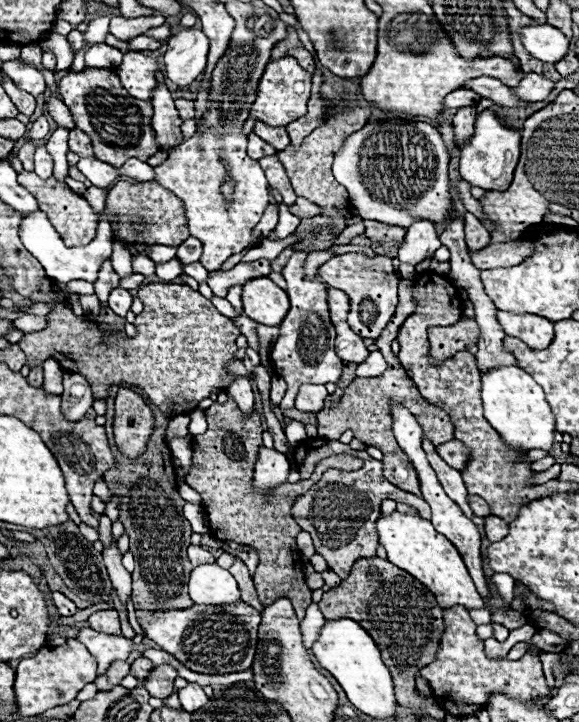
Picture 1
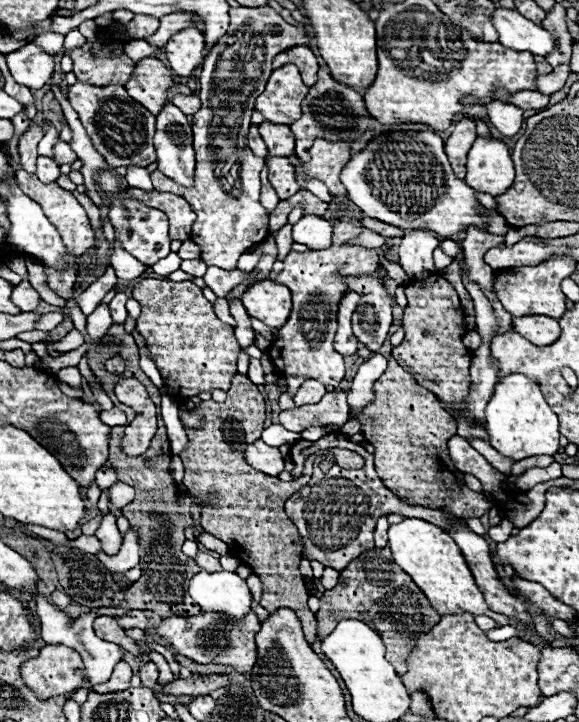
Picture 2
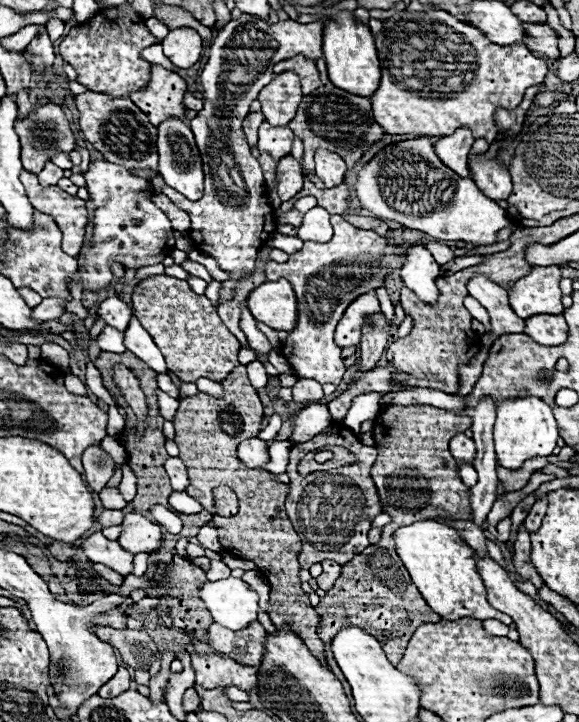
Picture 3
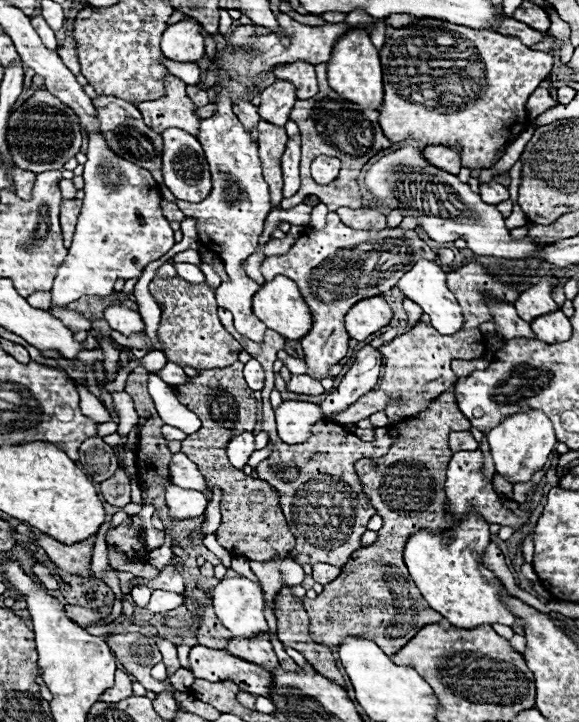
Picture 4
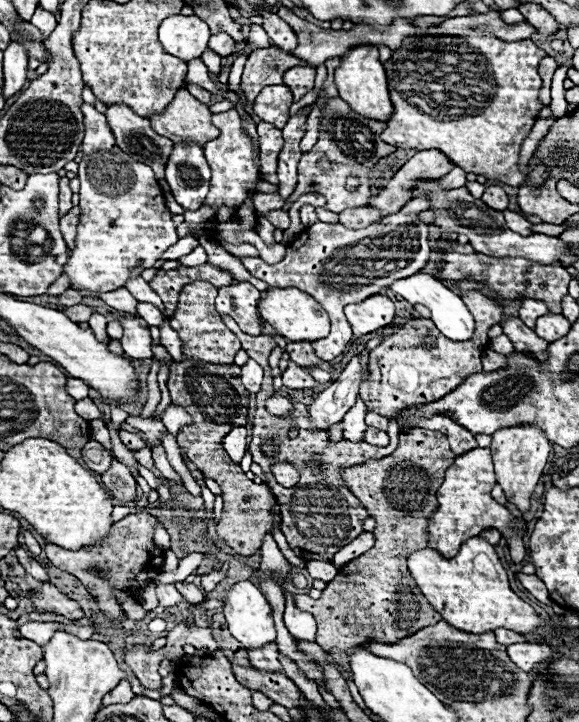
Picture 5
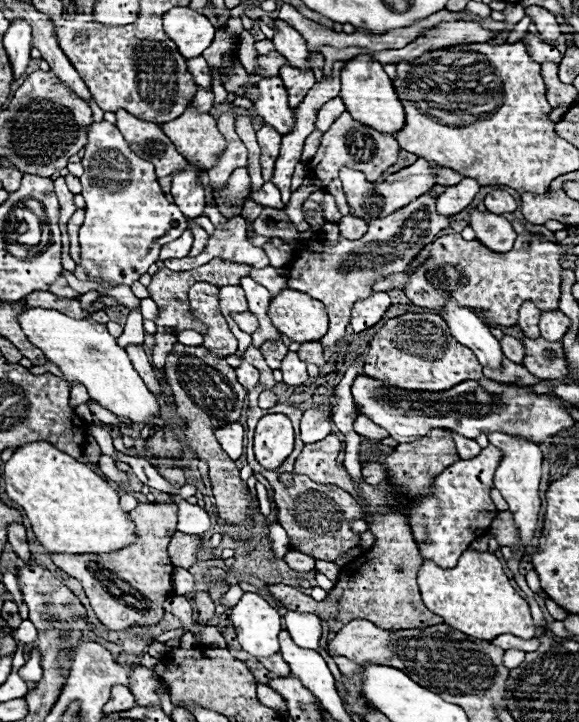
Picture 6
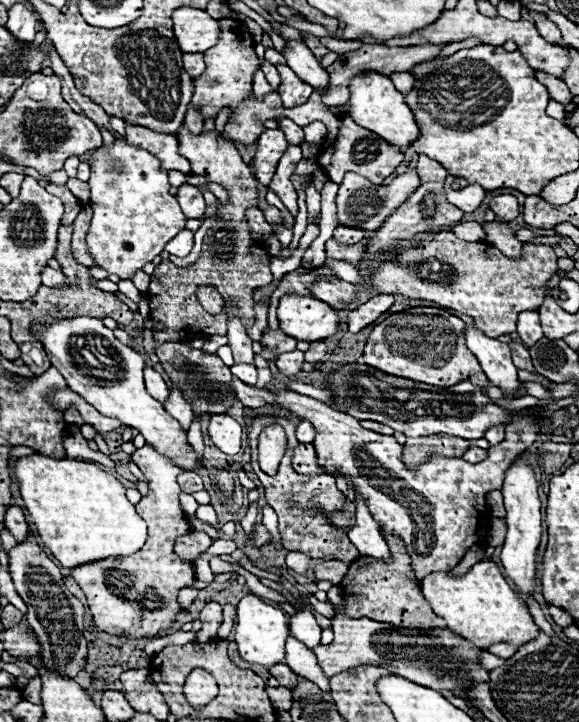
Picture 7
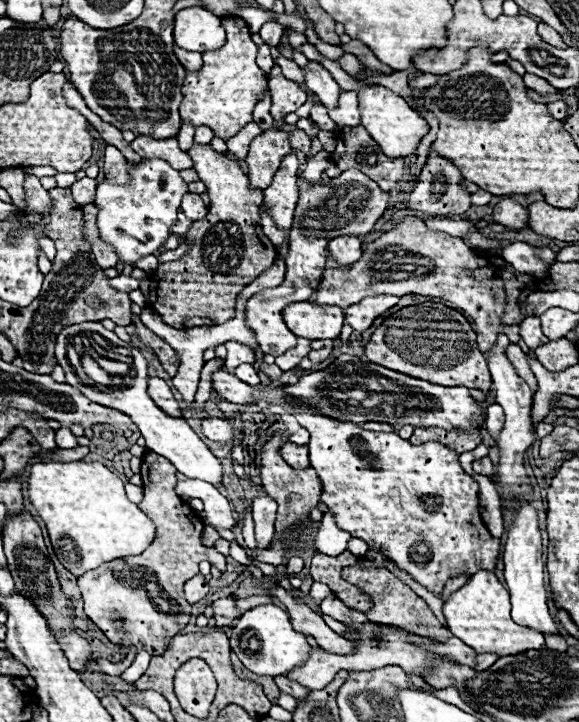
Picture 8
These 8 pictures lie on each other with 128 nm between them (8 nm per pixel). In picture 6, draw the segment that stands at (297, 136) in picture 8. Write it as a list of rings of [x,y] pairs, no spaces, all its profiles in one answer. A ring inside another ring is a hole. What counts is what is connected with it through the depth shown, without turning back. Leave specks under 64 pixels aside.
[[[278,76],[262,78],[258,82],[260,88],[260,100],[256,102],[258,114],[264,118],[266,124],[274,126],[280,134],[290,134],[294,130],[294,114],[292,108],[286,106],[286,90],[282,86],[282,80]]]

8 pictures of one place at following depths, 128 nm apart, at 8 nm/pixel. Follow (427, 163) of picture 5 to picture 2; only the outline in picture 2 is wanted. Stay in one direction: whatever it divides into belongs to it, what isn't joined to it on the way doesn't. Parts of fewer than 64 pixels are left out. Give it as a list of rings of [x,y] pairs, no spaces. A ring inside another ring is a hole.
[[[462,118],[456,124],[456,130],[452,132],[452,136],[444,142],[446,156],[458,178],[466,176],[466,154],[474,144],[474,138],[476,138],[476,124],[470,122],[468,118]]]

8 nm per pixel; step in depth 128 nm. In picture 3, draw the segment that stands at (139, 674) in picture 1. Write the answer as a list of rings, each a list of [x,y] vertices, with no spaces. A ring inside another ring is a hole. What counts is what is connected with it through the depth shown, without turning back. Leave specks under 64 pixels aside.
[[[164,652],[162,654],[162,668],[158,672],[156,678],[150,678],[150,700],[152,702],[166,702],[164,692],[168,686],[168,678],[170,678],[170,662],[174,660],[172,652]]]

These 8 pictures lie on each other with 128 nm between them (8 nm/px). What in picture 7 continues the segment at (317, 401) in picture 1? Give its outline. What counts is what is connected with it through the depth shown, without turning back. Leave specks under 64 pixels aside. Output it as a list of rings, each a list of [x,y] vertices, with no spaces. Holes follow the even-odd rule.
[[[300,350],[284,352],[284,354],[280,354],[278,360],[276,360],[276,366],[278,366],[278,370],[280,370],[284,376],[294,376],[294,374],[298,374],[300,368],[302,368],[302,364],[304,364],[304,352],[300,352]]]

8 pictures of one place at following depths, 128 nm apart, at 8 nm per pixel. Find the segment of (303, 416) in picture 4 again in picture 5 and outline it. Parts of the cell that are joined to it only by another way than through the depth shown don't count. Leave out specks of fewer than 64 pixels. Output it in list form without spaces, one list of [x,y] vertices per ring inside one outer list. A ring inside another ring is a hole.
[[[272,394],[268,400],[266,400],[266,410],[270,414],[276,414],[276,416],[282,416],[282,414],[288,414],[288,400],[280,394]]]

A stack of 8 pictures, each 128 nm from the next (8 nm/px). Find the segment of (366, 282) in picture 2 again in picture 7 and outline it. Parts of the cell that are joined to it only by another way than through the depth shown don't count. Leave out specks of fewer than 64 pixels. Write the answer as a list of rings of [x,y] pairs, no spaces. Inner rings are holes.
[[[300,422],[298,424],[298,428],[296,428],[296,438],[302,442],[302,444],[310,444],[312,440],[314,440],[314,436],[316,436],[316,432],[314,432],[314,428],[310,426],[310,422]]]

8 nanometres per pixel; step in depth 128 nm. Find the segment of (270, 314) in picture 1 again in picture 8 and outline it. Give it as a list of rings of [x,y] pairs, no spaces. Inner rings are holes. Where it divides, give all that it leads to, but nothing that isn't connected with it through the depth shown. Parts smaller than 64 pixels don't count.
[[[294,302],[282,312],[286,326],[300,338],[326,340],[338,338],[344,312],[340,306],[312,306],[310,302]]]

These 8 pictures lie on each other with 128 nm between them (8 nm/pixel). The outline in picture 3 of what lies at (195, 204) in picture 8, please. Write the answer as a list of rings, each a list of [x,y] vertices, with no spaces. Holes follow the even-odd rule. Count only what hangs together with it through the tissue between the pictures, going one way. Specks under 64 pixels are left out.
[[[168,118],[158,126],[158,154],[160,154],[160,176],[164,182],[184,194],[188,200],[198,200],[202,198],[204,192],[204,168],[202,168],[202,158],[196,148],[194,136],[190,126],[186,126],[178,118]]]

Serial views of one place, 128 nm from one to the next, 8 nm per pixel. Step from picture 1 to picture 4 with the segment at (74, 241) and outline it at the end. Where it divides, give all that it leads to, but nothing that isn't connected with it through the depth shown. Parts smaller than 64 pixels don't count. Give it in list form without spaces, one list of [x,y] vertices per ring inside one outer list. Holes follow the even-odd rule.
[[[10,168],[10,178],[12,178],[12,182],[14,182],[16,194],[18,194],[20,198],[24,198],[24,200],[30,198],[36,174],[34,174],[34,172],[28,172],[28,170],[20,170],[20,168]],[[62,200],[60,206],[60,224],[62,224],[62,234],[64,234],[64,246],[70,248],[72,244],[72,234],[78,222],[78,214],[82,208],[82,200]]]

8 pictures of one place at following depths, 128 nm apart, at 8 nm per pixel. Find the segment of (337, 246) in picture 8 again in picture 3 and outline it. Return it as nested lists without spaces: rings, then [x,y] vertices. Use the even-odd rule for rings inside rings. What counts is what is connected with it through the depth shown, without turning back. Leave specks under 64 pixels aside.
[[[346,214],[346,216],[344,216],[344,220],[346,220],[346,222],[350,222],[350,224],[354,224],[354,226],[358,226],[358,228],[374,230],[374,232],[378,232],[378,234],[386,234],[386,232],[390,230],[390,228],[388,228],[388,224],[386,224],[384,220],[380,220],[380,218],[358,216],[358,214]]]

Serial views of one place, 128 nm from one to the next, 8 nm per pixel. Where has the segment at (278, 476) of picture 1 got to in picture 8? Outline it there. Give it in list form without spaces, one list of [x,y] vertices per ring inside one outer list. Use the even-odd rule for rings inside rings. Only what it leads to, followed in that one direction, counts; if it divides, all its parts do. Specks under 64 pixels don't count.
[[[202,418],[202,432],[206,438],[214,440],[214,442],[230,442],[234,440],[236,436],[236,430],[234,430],[234,424],[230,420],[224,420],[224,418]]]

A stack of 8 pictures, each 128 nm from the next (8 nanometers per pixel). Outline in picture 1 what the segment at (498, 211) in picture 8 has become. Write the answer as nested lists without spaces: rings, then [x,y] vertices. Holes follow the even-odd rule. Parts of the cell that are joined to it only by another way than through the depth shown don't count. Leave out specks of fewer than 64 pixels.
[[[484,110],[476,118],[476,134],[466,146],[460,148],[460,174],[470,186],[502,192],[508,190],[512,182],[518,156],[520,156],[520,134],[504,126],[494,112]]]

